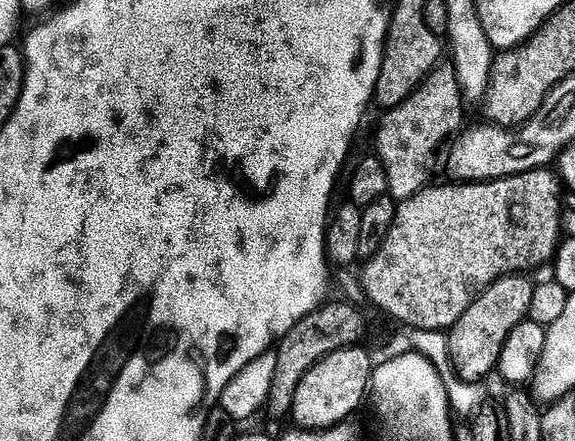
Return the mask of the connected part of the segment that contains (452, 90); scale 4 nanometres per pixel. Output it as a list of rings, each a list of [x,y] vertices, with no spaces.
[[[438,63],[413,91],[404,102],[385,113],[386,117],[378,128],[376,155],[388,174],[389,195],[398,202],[412,198],[431,183],[434,154],[442,143],[445,145],[463,127],[464,97],[453,63]]]

